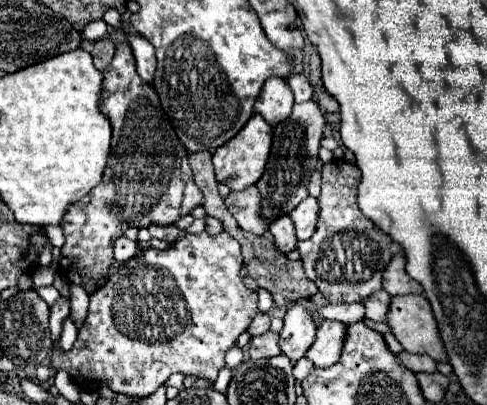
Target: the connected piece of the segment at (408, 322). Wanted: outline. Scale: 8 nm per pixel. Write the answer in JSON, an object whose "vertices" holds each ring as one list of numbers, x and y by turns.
{"vertices":[[411,293,411,295,401,295,401,297,391,297,391,305,387,311,387,325,407,353,425,353,433,361,447,361,447,353,439,339,437,321,431,313,431,305,425,299,425,295]]}

